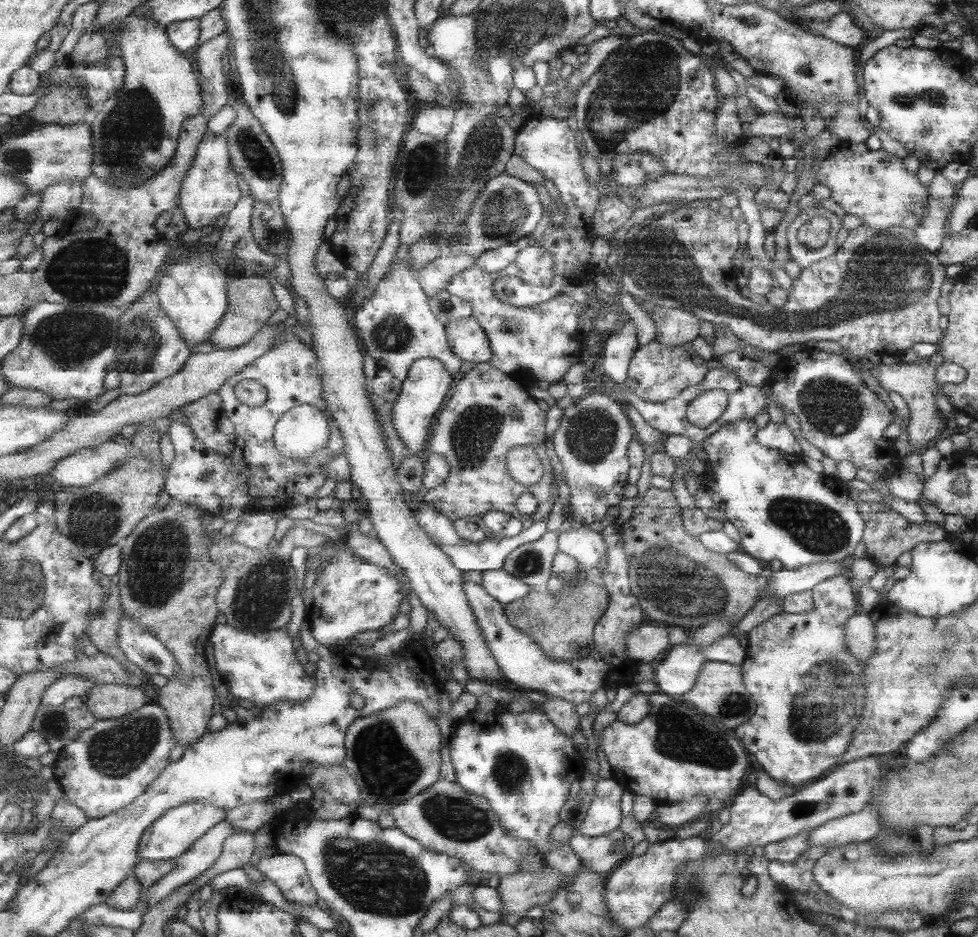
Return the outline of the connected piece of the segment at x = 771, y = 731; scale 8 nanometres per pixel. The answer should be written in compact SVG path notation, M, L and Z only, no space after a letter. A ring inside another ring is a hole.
M845 572L830 576L825 580L821 580L811 589L813 609L807 613L786 613L779 611L767 620L764 620L759 626L752 628L746 633L747 645L745 649L745 658L740 664L741 682L754 700L755 708L753 714L748 720L739 724L733 729L737 737L740 737L741 744L744 744L745 750L753 756L755 765L761 769L769 778L772 778L779 785L802 786L819 779L829 770L835 767L837 757L844 751L848 745L851 731L855 728L858 716L861 714L862 704L864 701L865 689L861 684L861 663L855 658L849 649L845 647L845 636L843 636L842 626L849 616L853 616L857 608L857 597L854 590L850 587L849 579Z

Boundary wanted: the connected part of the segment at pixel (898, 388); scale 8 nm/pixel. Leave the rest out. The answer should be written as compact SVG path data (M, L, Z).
M936 352L933 356L928 357L927 359L919 359L913 363L906 363L903 360L898 364L891 364L891 366L887 366L887 364L880 363L878 366L871 367L871 375L875 378L875 380L879 383L879 386L883 388L886 393L895 393L898 394L905 404L907 404L907 408L909 409L909 418L907 422L902 422L902 427L906 428L906 442L908 442L909 446L913 446L914 452L922 451L924 448L929 446L940 433L941 427L944 423L944 418L941 416L941 413L937 410L937 405L935 405L935 394L937 394L937 383L935 383L935 370L939 368L939 364L941 364L942 358Z

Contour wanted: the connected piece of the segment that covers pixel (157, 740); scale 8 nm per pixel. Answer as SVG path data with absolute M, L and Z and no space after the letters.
M155 701L143 708L113 720L97 719L89 730L70 742L53 764L53 778L61 783L71 804L78 806L90 819L100 819L128 807L137 797L147 792L149 785L168 767L169 754L176 740L165 709Z

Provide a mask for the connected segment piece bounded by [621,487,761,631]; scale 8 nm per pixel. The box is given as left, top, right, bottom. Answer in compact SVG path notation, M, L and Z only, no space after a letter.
M650 487L621 530L625 554L630 564L632 593L639 597L649 623L683 626L694 631L705 623L727 619L733 626L757 601L761 586L759 577L745 574L727 555L713 552L700 541L700 537L693 536L684 525L683 509L672 491Z

